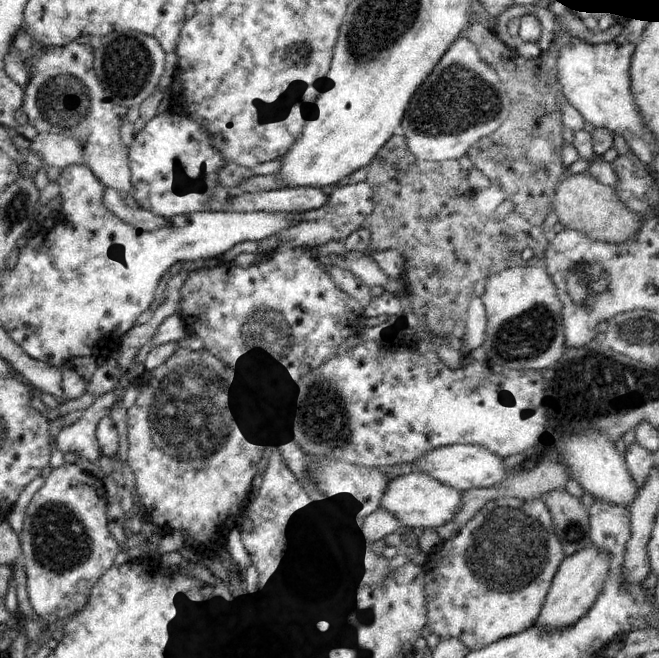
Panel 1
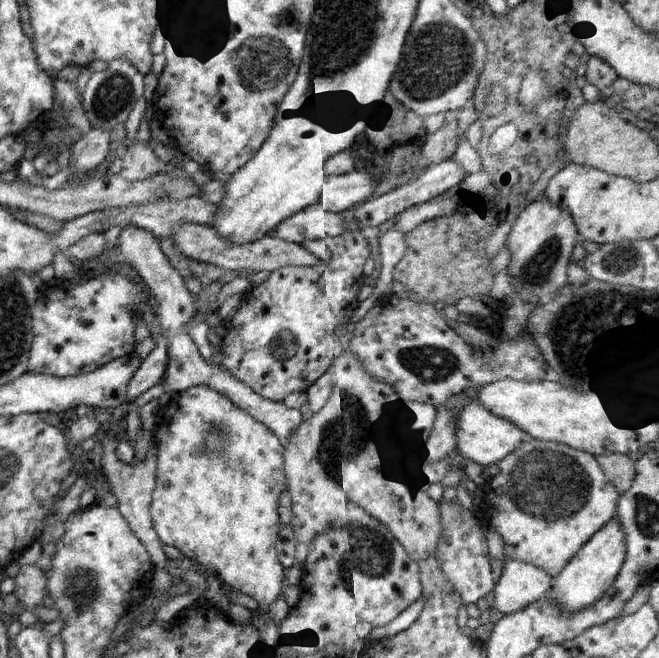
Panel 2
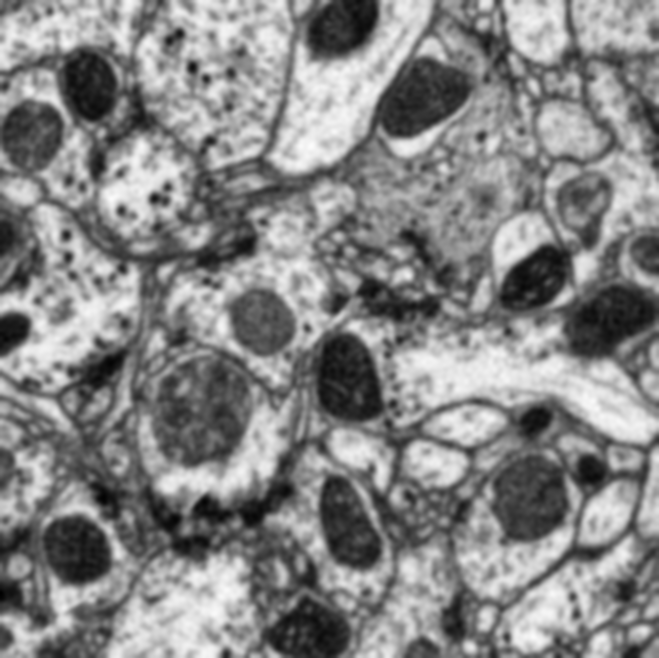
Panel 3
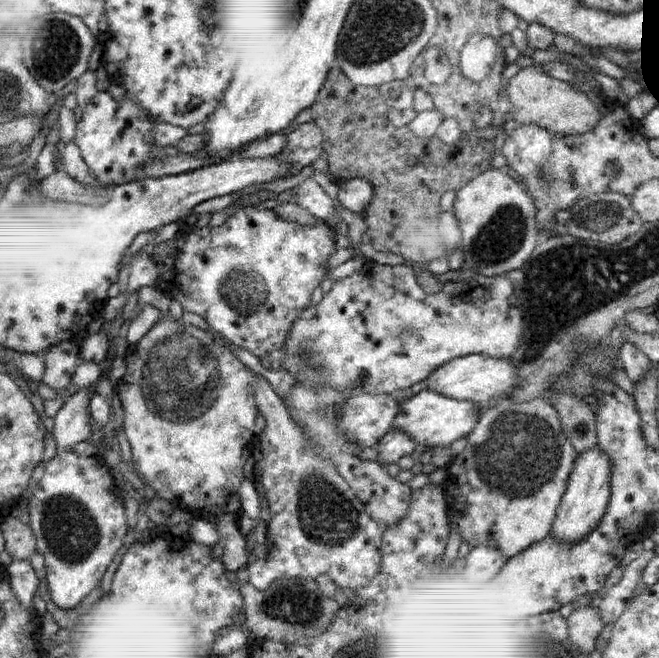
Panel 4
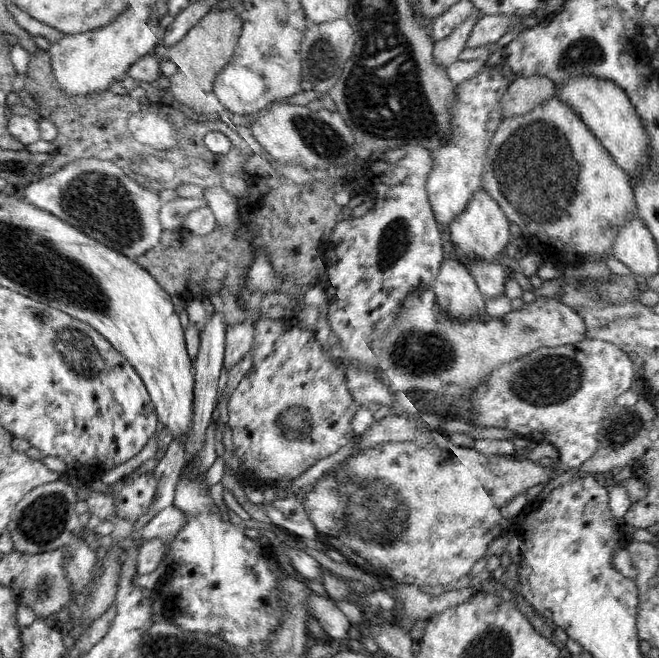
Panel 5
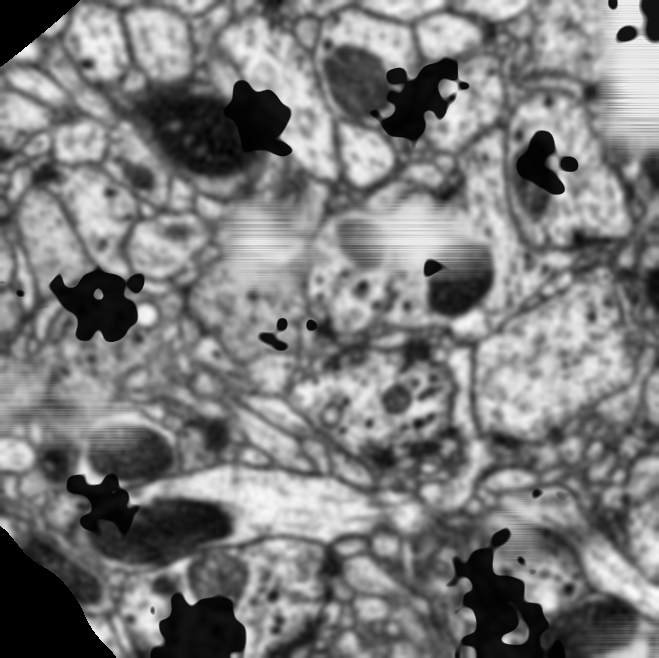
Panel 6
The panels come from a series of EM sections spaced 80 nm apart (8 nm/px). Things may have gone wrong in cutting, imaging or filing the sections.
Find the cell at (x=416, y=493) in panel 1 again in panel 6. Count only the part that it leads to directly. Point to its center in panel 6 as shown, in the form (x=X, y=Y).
(x=366, y=155)

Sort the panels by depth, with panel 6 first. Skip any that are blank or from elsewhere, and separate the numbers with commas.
6, 2, 5, 4, 1, 3

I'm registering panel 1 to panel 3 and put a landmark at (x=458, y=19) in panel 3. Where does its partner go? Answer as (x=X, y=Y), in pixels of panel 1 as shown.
(x=501, y=34)

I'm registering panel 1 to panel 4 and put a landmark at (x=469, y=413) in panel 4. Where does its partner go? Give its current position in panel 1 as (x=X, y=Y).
(x=467, y=499)

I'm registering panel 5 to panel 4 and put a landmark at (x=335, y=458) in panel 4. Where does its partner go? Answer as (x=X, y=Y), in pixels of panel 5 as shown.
(x=486, y=352)

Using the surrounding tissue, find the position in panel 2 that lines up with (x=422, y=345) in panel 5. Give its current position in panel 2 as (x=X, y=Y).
(x=347, y=420)

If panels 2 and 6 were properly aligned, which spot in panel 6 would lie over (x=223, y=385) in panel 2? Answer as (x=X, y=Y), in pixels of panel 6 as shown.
(x=463, y=419)

